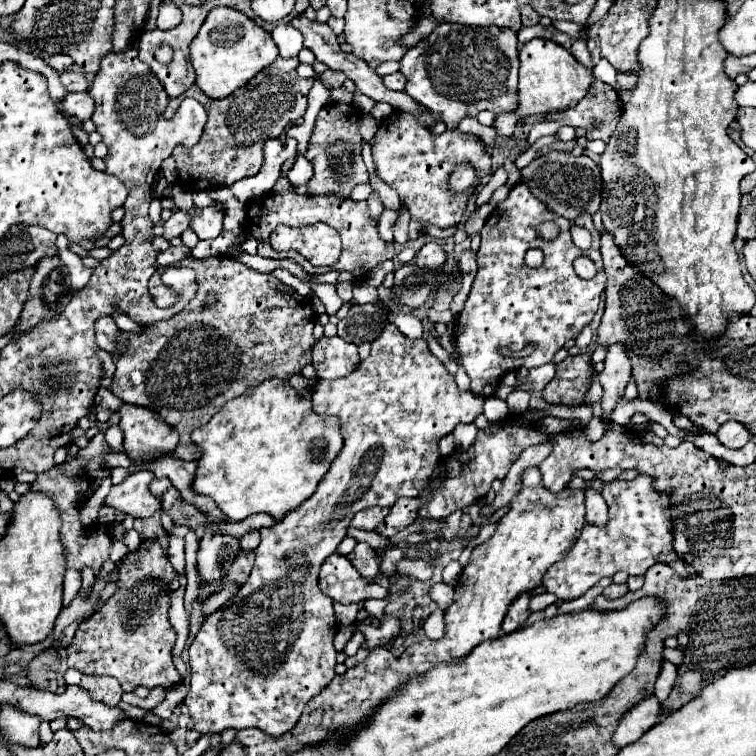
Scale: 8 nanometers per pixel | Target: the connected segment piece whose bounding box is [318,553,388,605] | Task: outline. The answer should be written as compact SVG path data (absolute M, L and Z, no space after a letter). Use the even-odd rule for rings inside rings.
M332 553L328 561L320 567L320 589L334 601L342 605L358 603L362 599L382 599L388 595L388 589L364 581L348 557Z

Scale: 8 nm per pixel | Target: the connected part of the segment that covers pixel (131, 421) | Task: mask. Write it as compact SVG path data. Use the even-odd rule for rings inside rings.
M124 403L118 413L118 427L124 433L124 451L132 461L172 453L178 445L176 429L172 429L156 411Z

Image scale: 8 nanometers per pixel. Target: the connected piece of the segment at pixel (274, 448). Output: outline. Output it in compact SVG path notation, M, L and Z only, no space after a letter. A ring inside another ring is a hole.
M282 379L262 381L260 385L246 389L240 397L230 399L206 425L192 431L192 441L200 455L196 459L198 469L192 481L192 493L214 499L228 521L242 521L260 511L270 513L280 521L288 511L312 497L318 483L328 473L330 463L342 449L340 421L336 417L316 415L312 411L310 389L296 391Z

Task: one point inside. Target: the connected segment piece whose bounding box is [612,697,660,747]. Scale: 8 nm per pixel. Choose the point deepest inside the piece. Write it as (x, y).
(641, 717)

